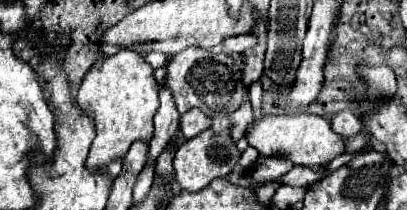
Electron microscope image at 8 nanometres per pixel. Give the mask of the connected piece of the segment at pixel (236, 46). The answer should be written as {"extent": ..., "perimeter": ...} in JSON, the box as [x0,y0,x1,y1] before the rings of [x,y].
{"extent":[224,34,256,52],"perimeter":[[[242,34],[242,36],[232,36],[224,42],[226,52],[246,52],[256,46],[256,36],[254,34]]]}

